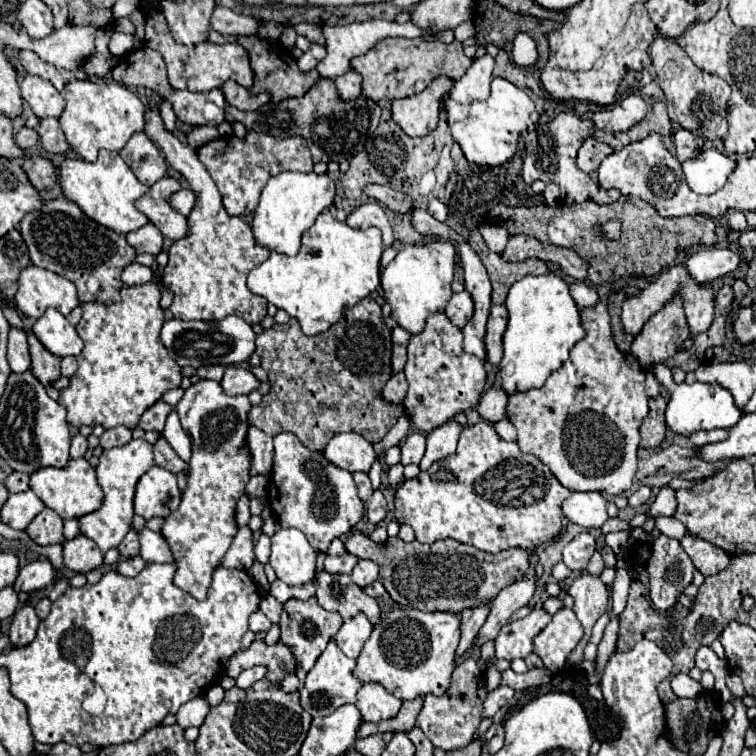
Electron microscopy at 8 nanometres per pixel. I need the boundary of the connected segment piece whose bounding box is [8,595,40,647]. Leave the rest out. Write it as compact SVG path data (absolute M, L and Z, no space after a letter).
M30 595L30 601L24 607L20 607L12 617L10 631L8 631L12 647L28 645L36 637L38 623L40 623L40 619L36 617L36 611L34 611L34 605L32 605L32 595Z

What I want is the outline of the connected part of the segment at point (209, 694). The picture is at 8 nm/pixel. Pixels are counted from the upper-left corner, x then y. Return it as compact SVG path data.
M212 685L204 695L204 699L208 701L210 707L216 707L222 701L222 697L224 697L224 689L220 685Z

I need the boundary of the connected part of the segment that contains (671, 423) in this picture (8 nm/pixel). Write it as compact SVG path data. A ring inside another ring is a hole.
M674 383L670 391L670 401L666 407L666 425L670 431L690 437L696 431L708 431L708 429L716 429L716 427L724 427L730 429L738 423L738 419L742 417L742 411L734 405L732 395L722 389L720 385L712 385L712 383Z

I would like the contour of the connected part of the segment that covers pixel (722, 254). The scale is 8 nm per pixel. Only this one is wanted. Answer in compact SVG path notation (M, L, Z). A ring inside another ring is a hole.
M714 247L698 251L686 259L686 267L698 283L710 283L722 275L734 273L736 269L740 269L742 263L744 257L740 255L740 251L734 253L732 249L714 249Z

